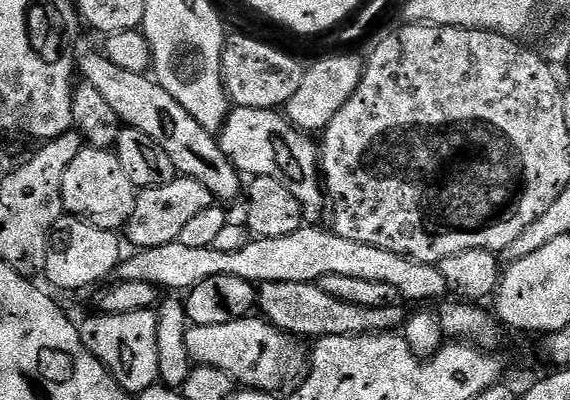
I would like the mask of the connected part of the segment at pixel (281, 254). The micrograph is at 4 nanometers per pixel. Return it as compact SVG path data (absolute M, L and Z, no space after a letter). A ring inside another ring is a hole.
M304 224L292 232L292 236L254 238L236 252L216 252L213 246L187 248L178 241L160 248L135 249L131 258L130 255L123 257L118 263L116 278L120 282L144 280L166 292L189 292L196 284L204 284L204 280L211 276L240 276L240 280L255 284L284 280L318 282L324 276L353 276L356 280L392 284L399 299L407 303L430 304L433 298L441 299L447 293L446 281L437 265L417 262L396 252L384 252L384 248L372 248L372 244L344 240L344 236L335 234L333 229L321 230L320 227L318 224Z

